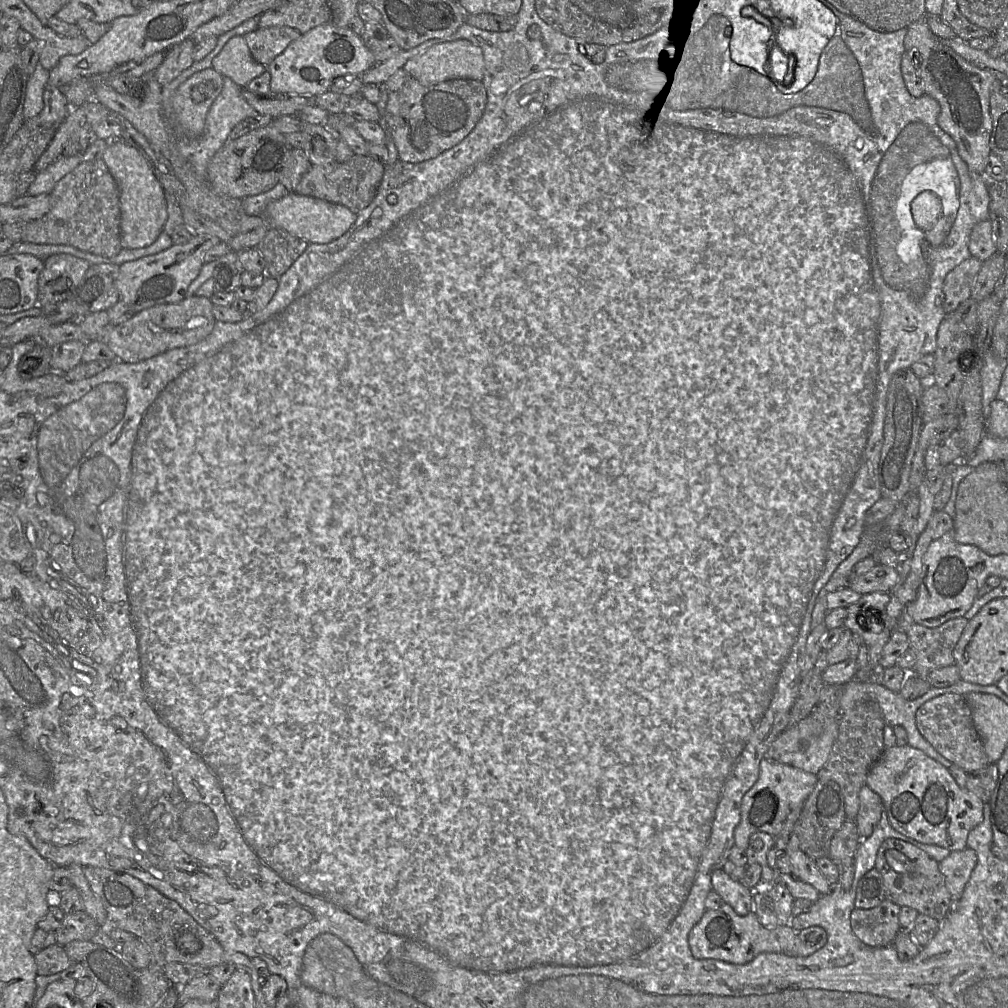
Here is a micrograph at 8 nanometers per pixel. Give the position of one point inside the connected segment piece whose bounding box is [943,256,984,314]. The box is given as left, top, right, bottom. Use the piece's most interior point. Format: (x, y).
(957, 284)

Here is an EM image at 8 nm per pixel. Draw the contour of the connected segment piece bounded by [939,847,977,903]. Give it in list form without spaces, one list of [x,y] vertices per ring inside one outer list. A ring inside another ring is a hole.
[[[968,847],[960,851],[950,852],[944,860],[939,862],[946,887],[952,896],[952,903],[961,898],[976,864],[977,854]]]

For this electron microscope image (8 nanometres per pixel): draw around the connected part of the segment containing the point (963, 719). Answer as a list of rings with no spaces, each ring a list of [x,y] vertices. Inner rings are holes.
[[[944,693],[929,699],[916,712],[916,726],[936,751],[966,773],[972,773],[990,764],[964,696],[957,693]]]

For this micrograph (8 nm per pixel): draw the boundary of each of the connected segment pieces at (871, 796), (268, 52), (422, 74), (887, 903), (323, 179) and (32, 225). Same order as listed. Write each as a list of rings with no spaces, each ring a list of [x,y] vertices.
[[[864,785],[859,795],[860,806],[856,823],[861,838],[870,837],[886,811],[881,797],[868,785]]]
[[[273,26],[258,27],[243,37],[253,58],[264,66],[268,66],[276,56],[301,35],[298,30],[289,26]]]
[[[459,39],[433,45],[424,53],[409,59],[403,68],[424,86],[432,86],[456,78],[482,81],[484,57],[480,47],[466,39]]]
[[[884,900],[874,908],[855,908],[851,913],[852,930],[868,946],[893,946],[902,931],[899,922],[900,909],[899,905],[890,900]]]
[[[354,154],[346,162],[312,165],[301,178],[294,193],[341,204],[357,214],[372,202],[384,173],[385,166],[381,162],[368,155]]]
[[[102,159],[81,162],[56,184],[50,202],[48,213],[25,224],[22,242],[70,245],[103,257],[115,256],[123,249],[119,188]]]

